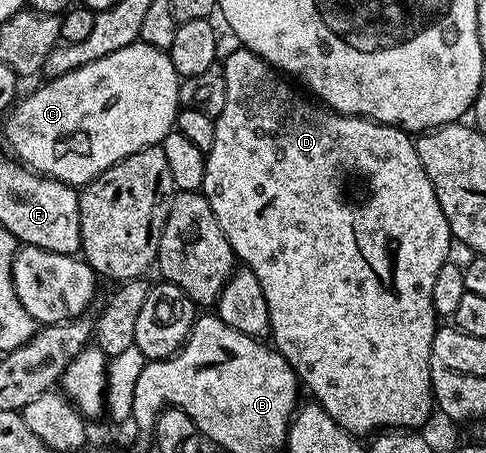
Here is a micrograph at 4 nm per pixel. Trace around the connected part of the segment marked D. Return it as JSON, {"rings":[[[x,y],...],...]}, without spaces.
{"rings":[[[236,49],[223,58],[227,104],[223,104],[223,112],[215,119],[215,138],[205,156],[201,190],[211,204],[211,212],[215,212],[215,220],[219,220],[219,228],[223,228],[223,236],[227,236],[234,255],[240,261],[242,258],[245,261],[242,263],[255,272],[259,285],[263,287],[263,296],[267,296],[267,312],[271,316],[269,332],[272,345],[297,373],[300,385],[304,389],[306,386],[317,397],[314,398],[316,405],[322,406],[327,416],[331,416],[331,420],[335,420],[335,424],[342,426],[348,434],[362,436],[390,428],[421,428],[429,413],[435,410],[431,344],[439,329],[439,316],[433,307],[431,288],[435,288],[439,268],[450,257],[451,235],[431,180],[427,172],[423,172],[414,139],[398,126],[388,126],[372,118],[359,118],[356,114],[339,114],[308,97],[297,98],[296,92],[288,86],[290,83],[265,59],[253,50]]]}

